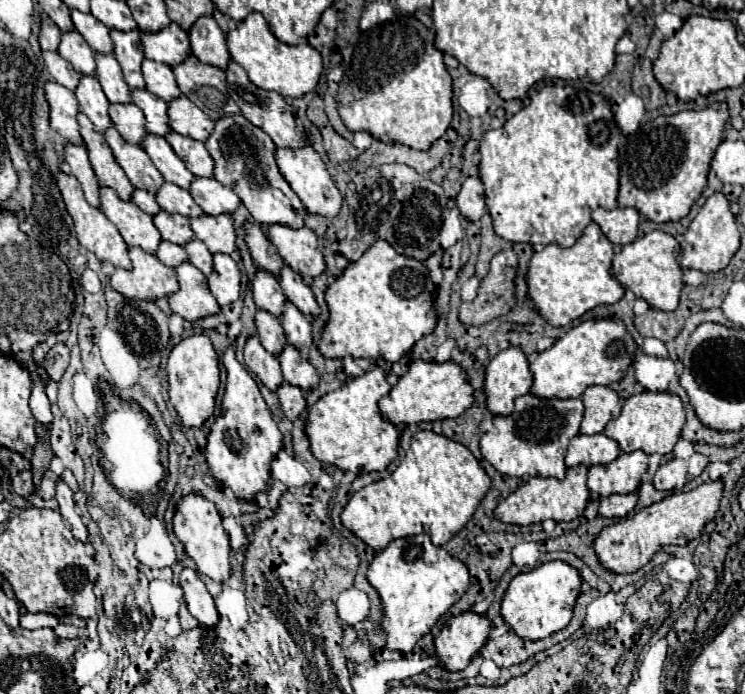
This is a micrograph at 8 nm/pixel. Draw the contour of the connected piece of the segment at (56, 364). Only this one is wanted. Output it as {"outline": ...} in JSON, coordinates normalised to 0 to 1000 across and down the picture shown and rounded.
{"outline":[[[74,496],[63,507],[58,530],[60,530],[60,536],[66,539],[66,545],[71,550],[79,550],[85,536],[87,536],[87,530],[90,530],[90,524],[93,524],[93,504],[90,504],[90,499],[87,496]]]}

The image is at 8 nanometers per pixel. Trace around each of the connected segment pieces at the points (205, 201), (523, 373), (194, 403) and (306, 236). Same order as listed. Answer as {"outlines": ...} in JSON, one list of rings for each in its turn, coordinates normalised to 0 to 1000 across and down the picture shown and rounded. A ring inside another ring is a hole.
{"outlines":[[[[259,256],[254,268],[254,280],[272,300],[275,308],[310,308],[321,297],[321,282],[302,271],[289,256]]],[[[697,501],[670,507],[651,533],[654,588],[662,599],[683,599],[694,571],[710,565],[715,542],[705,510]]],[[[259,481],[235,496],[224,519],[224,545],[227,545],[227,576],[235,585],[246,614],[256,617],[270,614],[286,597],[289,571],[294,562],[294,522],[281,484]]],[[[383,323],[361,326],[361,346],[372,354],[377,372],[407,401],[423,401],[436,389],[434,366],[426,360],[426,340],[415,329],[391,329]]]]}

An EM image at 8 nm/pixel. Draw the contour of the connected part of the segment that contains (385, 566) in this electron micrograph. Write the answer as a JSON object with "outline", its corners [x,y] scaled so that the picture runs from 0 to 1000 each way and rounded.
{"outline":[[[562,769],[554,775],[528,778],[517,793],[506,795],[501,810],[495,813],[493,836],[506,850],[511,870],[514,870],[511,905],[519,916],[517,934],[519,937],[536,937],[536,939],[552,939],[557,925],[568,914],[573,914],[584,902],[584,896],[624,856],[624,850],[630,844],[630,824],[627,824],[627,816],[621,810],[603,801],[595,790],[581,787],[573,769]]]}

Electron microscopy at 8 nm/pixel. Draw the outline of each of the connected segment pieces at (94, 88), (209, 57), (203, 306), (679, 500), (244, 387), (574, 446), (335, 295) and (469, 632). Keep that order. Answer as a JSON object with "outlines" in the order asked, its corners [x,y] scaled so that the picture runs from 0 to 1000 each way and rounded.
{"outlines":[[[[109,107],[101,138],[106,144],[106,159],[128,179],[128,187],[141,190],[149,182],[149,170],[144,161],[146,144],[141,141],[141,135],[136,130],[133,115],[128,110]]],[[[270,23],[254,43],[256,75],[275,92],[302,98],[307,89],[307,72],[302,63],[302,49],[291,37],[286,23]]],[[[246,378],[235,386],[235,392],[240,403],[240,418],[224,427],[227,441],[235,452],[259,464],[294,450],[294,438],[283,427],[278,415],[278,401],[270,389],[264,389],[256,378]]],[[[968,692],[949,695],[928,709],[898,712],[887,723],[858,735],[850,746],[809,761],[796,781],[796,793],[804,801],[807,816],[826,827],[850,827],[860,816],[866,816],[874,807],[874,801],[890,787],[922,784],[933,772],[938,772],[941,761],[960,744],[968,723],[968,709],[970,709]]],[[[305,499],[299,510],[299,527],[305,533],[305,556],[297,579],[299,594],[297,602],[289,602],[281,620],[275,657],[283,683],[297,697],[307,700],[318,718],[334,720],[345,709],[353,709],[358,703],[358,695],[364,689],[364,663],[377,648],[380,628],[364,602],[364,591],[358,588],[348,556],[342,553],[332,530],[315,519],[310,499]]],[[[796,625],[796,628],[772,628],[764,640],[761,657],[758,657],[758,669],[761,674],[769,671],[807,671],[807,669],[817,669],[831,657],[831,643],[826,634],[815,631],[812,625]]],[[[506,346],[439,415],[442,461],[426,501],[439,516],[474,513],[533,522],[552,507],[560,490],[581,478],[587,464],[581,424],[584,409],[568,378],[538,369],[517,346]]],[[[621,882],[605,888],[581,922],[584,948],[603,968],[621,965],[654,925],[659,896],[651,888]]]]}

